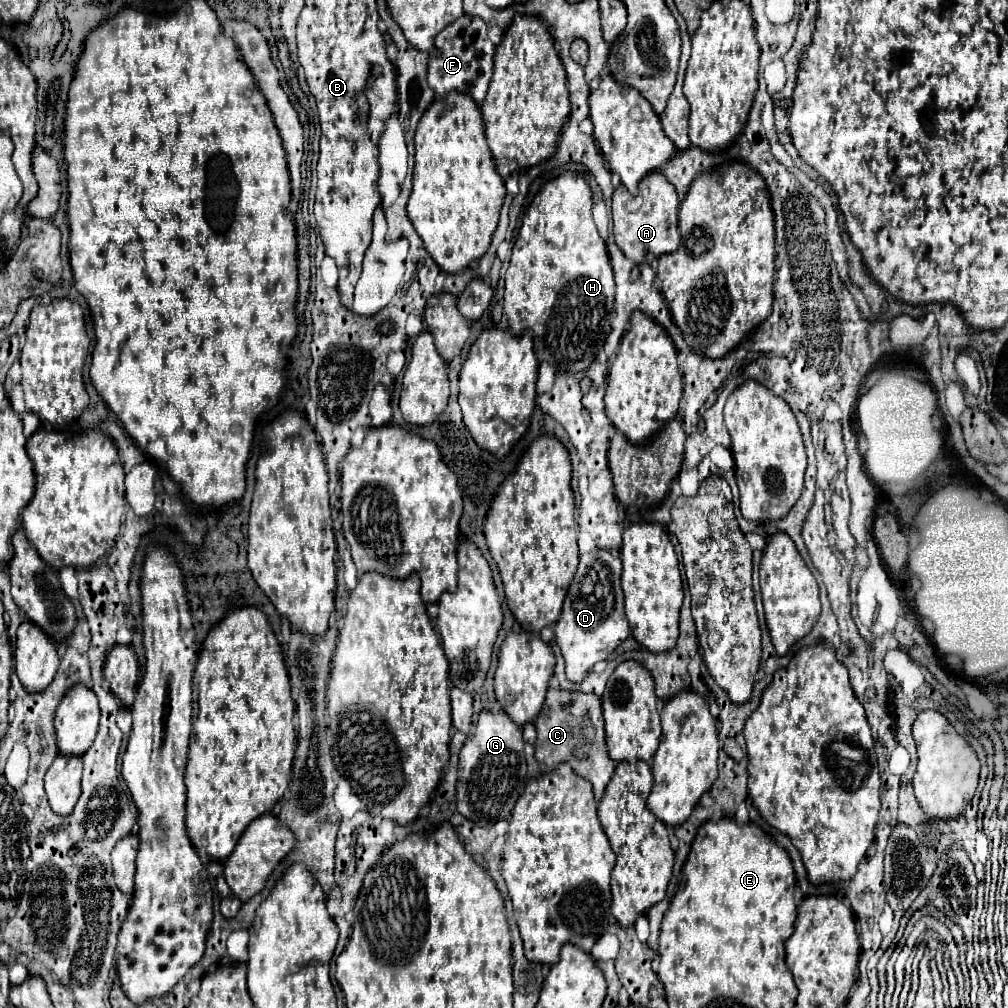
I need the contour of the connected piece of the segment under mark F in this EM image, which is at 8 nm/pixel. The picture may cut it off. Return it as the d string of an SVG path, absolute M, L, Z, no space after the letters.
M461 16L443 28L441 34L435 38L435 48L429 52L429 66L427 66L427 80L429 86L435 90L437 98L445 98L449 92L465 92L477 104L485 100L489 80L493 74L493 56L495 46L487 36L487 24L475 16Z

